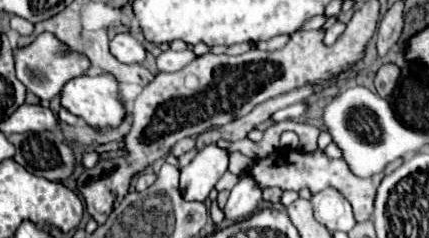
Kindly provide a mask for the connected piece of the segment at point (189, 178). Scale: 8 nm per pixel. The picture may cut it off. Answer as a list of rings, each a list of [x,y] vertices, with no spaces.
[[[207,145],[203,147],[195,159],[187,165],[187,167],[181,167],[181,181],[179,181],[179,191],[183,195],[185,201],[205,201],[211,193],[211,189],[215,187],[215,183],[221,179],[221,175],[227,171],[227,151],[217,147],[217,145]]]

